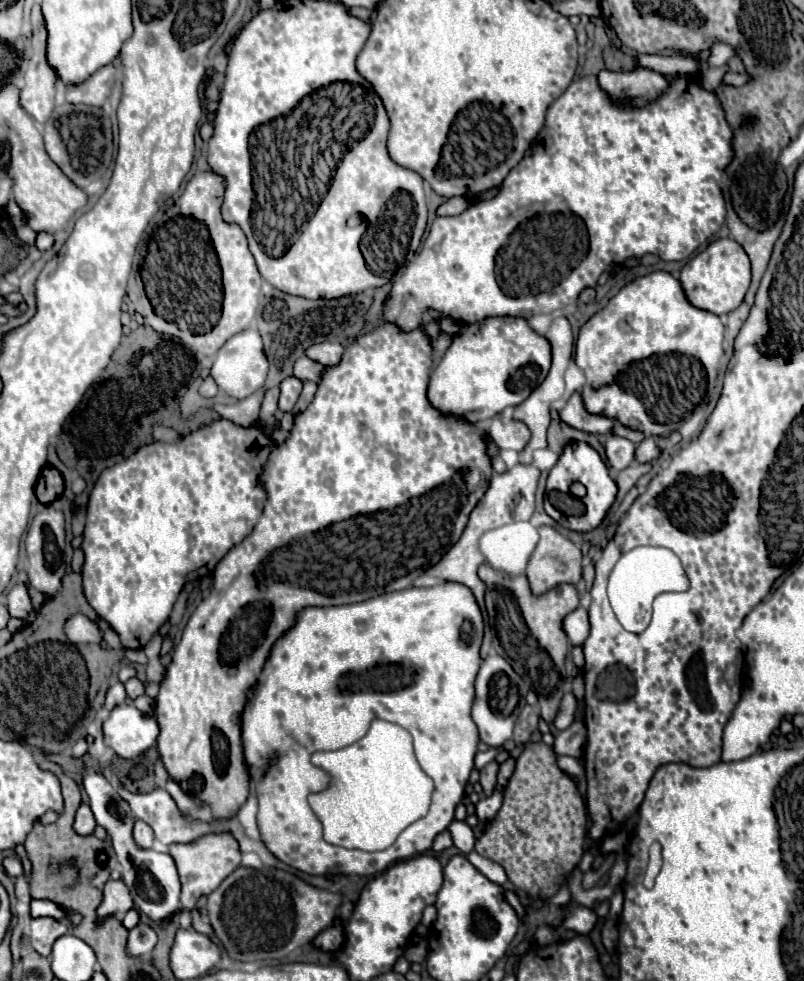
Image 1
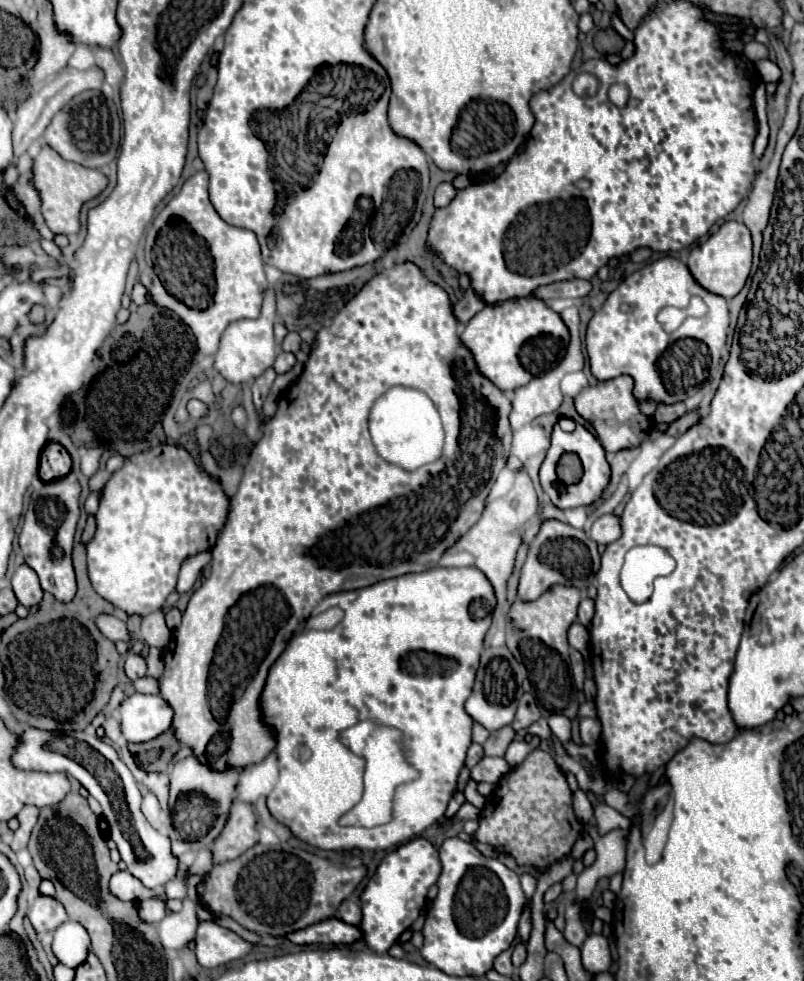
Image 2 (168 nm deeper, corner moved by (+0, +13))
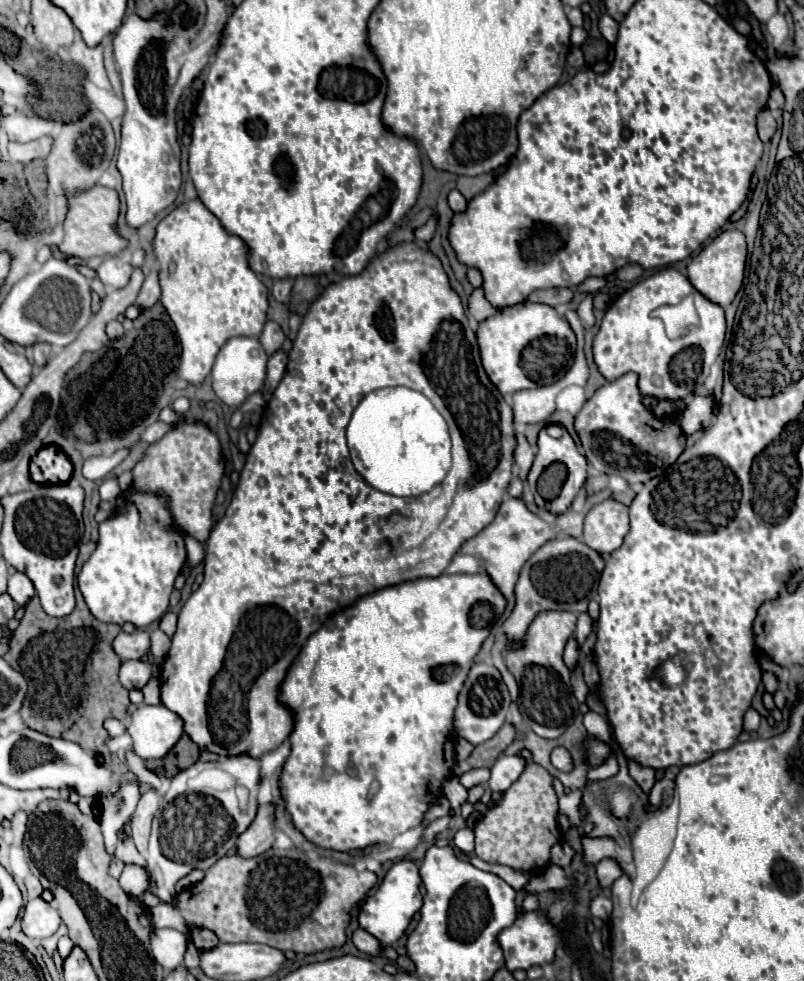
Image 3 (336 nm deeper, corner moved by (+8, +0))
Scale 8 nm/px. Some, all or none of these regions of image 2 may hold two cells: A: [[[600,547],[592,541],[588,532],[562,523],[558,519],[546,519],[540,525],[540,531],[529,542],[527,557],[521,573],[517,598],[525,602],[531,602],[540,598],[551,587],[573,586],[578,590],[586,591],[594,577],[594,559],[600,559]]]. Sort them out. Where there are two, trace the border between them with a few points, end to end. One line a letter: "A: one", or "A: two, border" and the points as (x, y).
A: one

